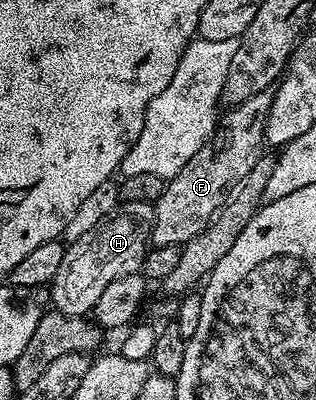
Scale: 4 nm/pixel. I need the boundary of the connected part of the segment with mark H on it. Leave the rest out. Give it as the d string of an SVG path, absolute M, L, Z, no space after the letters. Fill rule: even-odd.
M129 200L120 205L116 212L109 213L100 224L93 225L88 232L81 233L72 244L66 245L65 254L61 258L61 270L57 270L49 285L51 300L55 303L52 304L54 311L64 312L66 316L86 317L93 312L97 300L111 282L116 281L117 278L124 278L125 275L138 273L142 269L143 260L149 251L154 207L145 200Z

